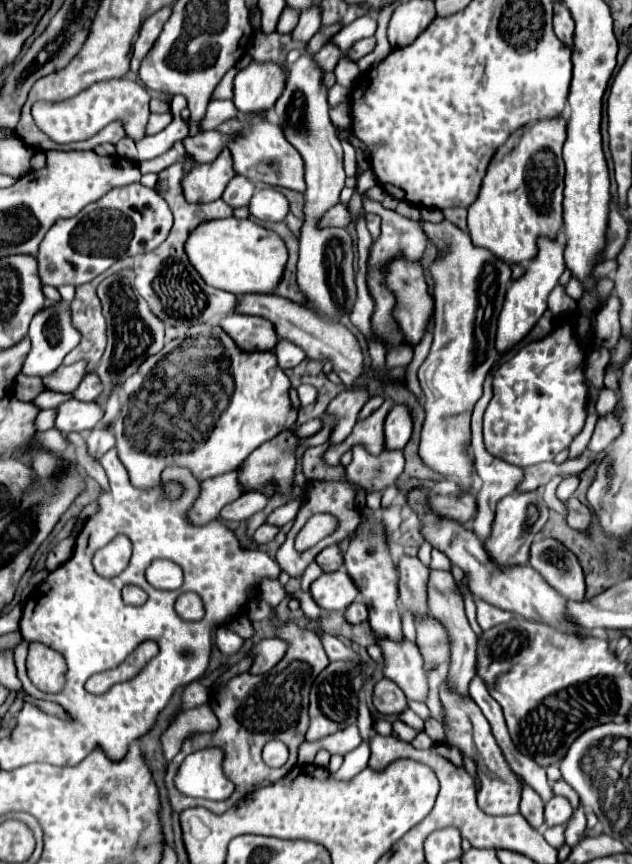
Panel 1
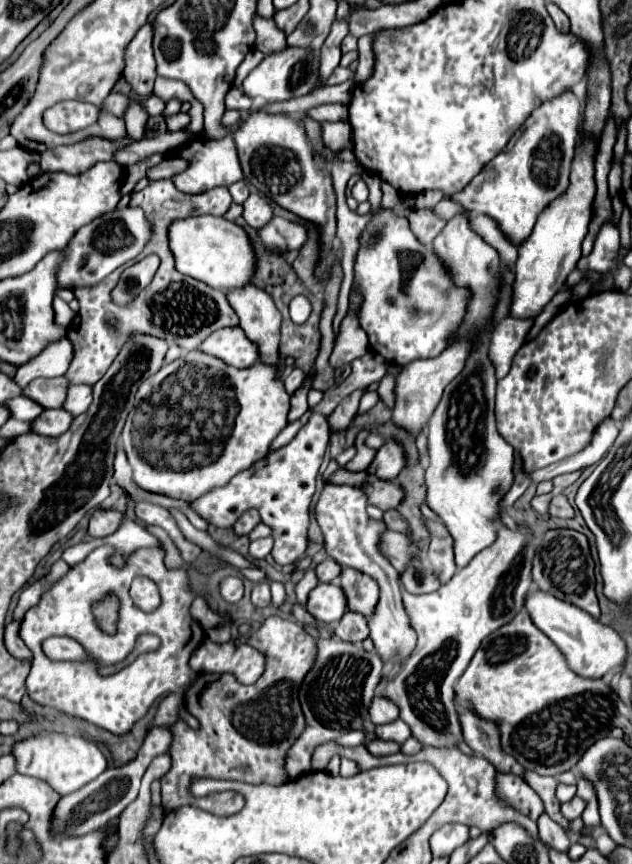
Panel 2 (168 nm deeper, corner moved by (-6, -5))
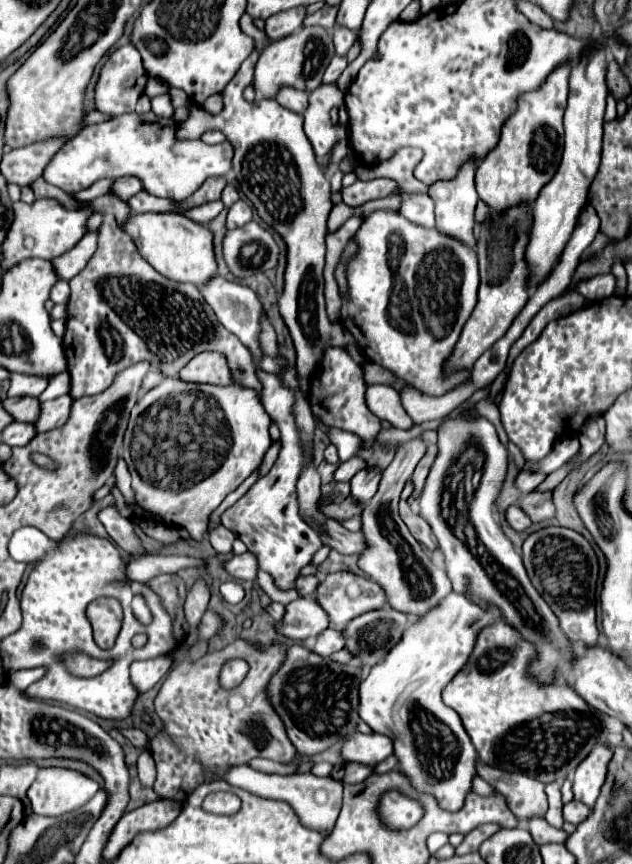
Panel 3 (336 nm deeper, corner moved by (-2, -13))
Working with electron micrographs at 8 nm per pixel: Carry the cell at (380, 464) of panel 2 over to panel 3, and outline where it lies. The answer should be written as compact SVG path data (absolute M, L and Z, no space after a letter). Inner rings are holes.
M365 467L363 471L359 471L353 479L351 479L351 495L355 495L355 499L359 503L369 501L377 489L379 489L379 481L381 481L381 469L379 467Z

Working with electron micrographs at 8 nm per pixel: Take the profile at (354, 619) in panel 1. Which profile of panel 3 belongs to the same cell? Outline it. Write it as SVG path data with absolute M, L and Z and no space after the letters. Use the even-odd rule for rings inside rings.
M335 627L325 629L313 647L313 651L317 651L319 655L325 655L325 657L329 657L341 649L345 649L345 633Z

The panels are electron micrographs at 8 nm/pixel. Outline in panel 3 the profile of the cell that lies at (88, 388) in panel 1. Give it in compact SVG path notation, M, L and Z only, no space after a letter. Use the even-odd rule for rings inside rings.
M69 395L41 403L41 415L35 421L37 431L43 433L43 431L49 431L49 429L55 429L55 427L63 427L69 419L71 403L73 403L73 399L69 399Z

